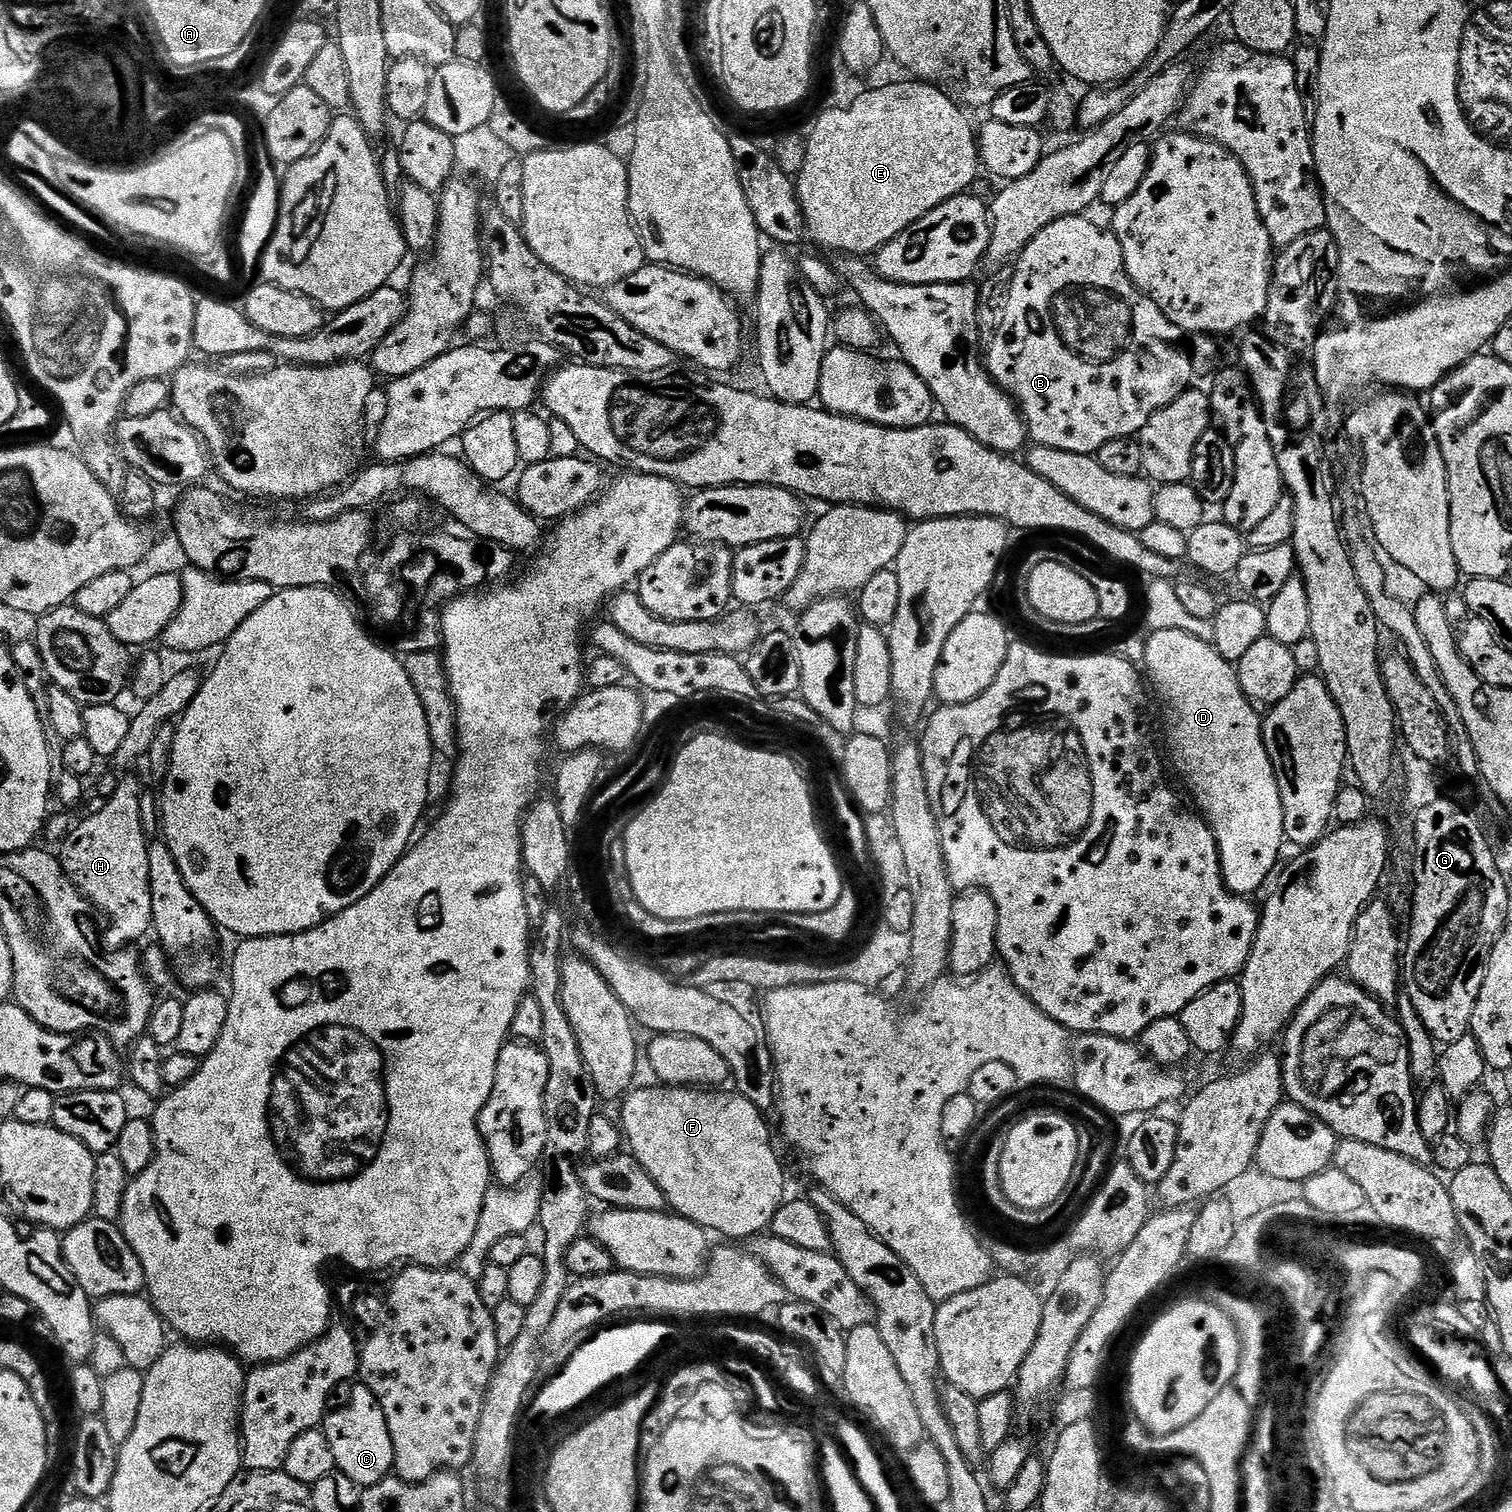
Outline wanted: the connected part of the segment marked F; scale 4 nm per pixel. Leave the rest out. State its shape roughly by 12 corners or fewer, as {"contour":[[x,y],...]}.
{"contour":[[637,1087],[627,1151],[667,1207],[761,1235],[786,1199],[765,1113],[735,1090]]}

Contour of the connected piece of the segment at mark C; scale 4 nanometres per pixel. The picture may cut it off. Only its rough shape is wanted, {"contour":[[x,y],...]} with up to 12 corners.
{"contour":[[356,1386],[325,1415],[336,1471],[362,1490],[396,1466],[378,1398]]}

